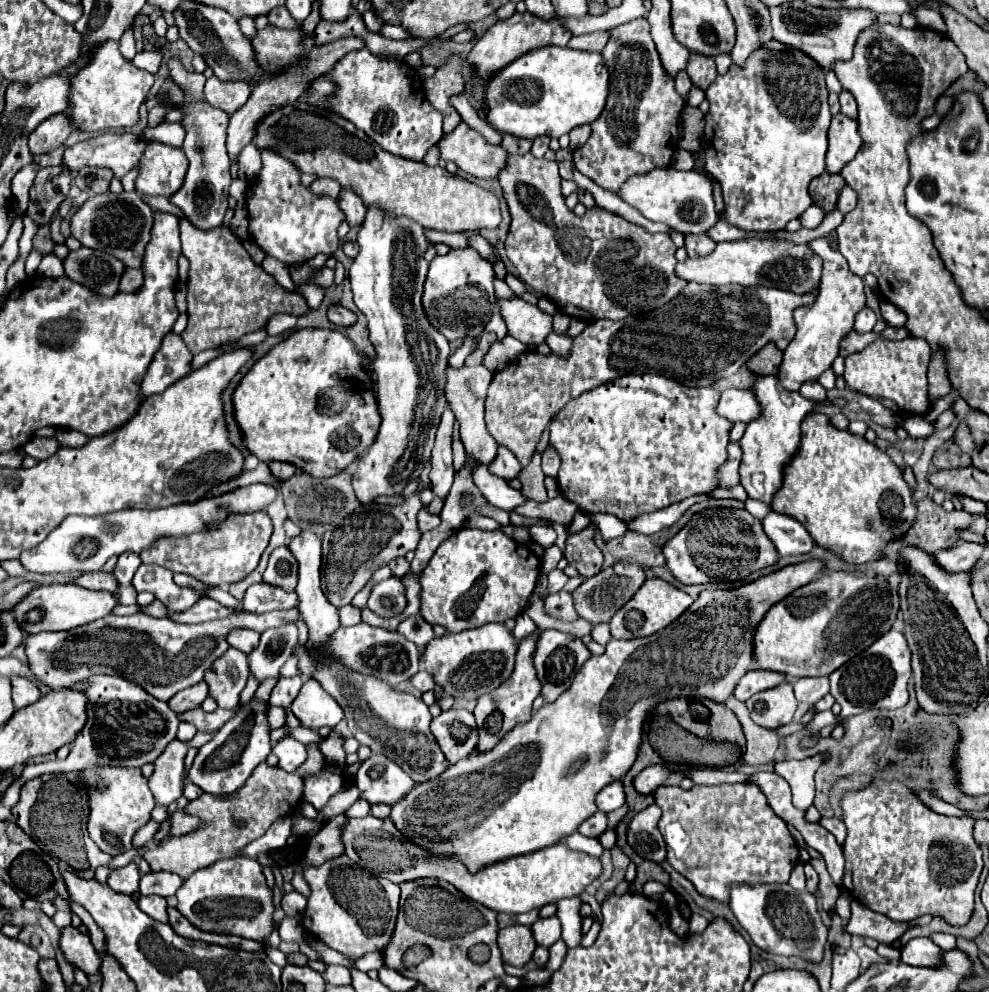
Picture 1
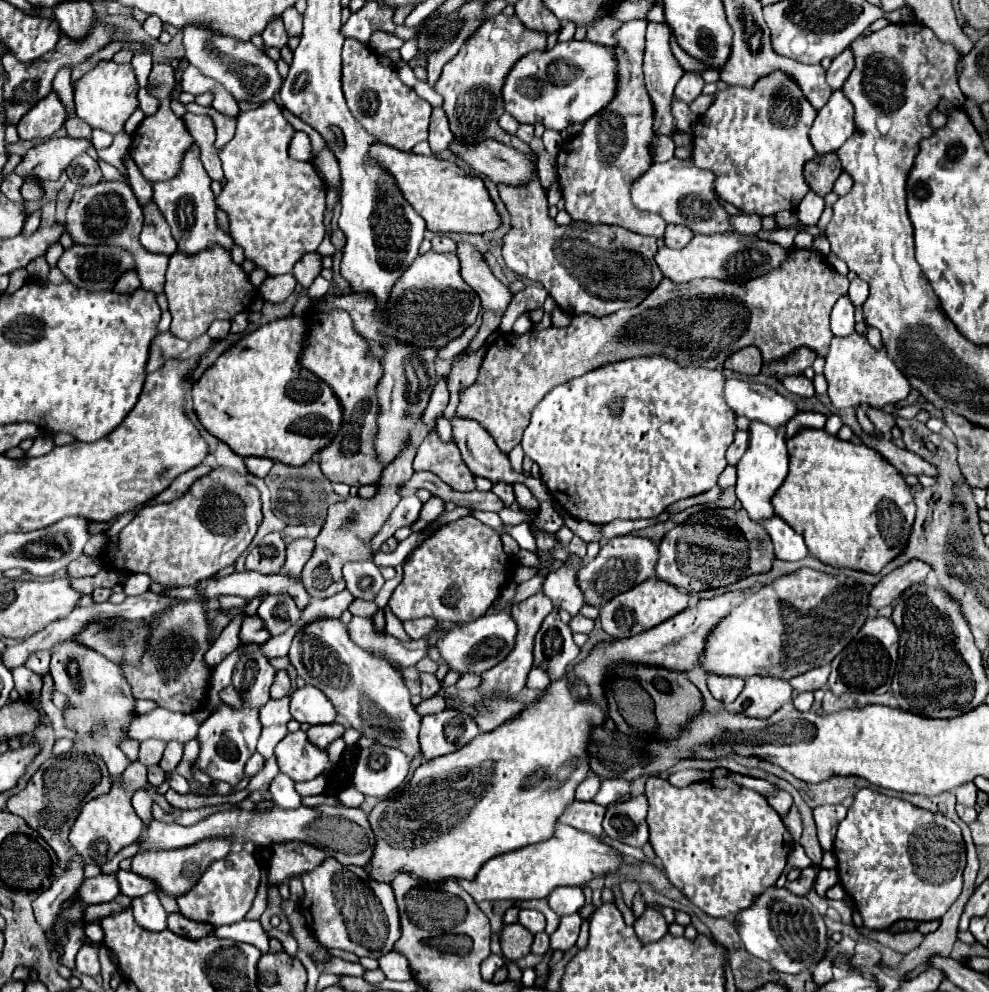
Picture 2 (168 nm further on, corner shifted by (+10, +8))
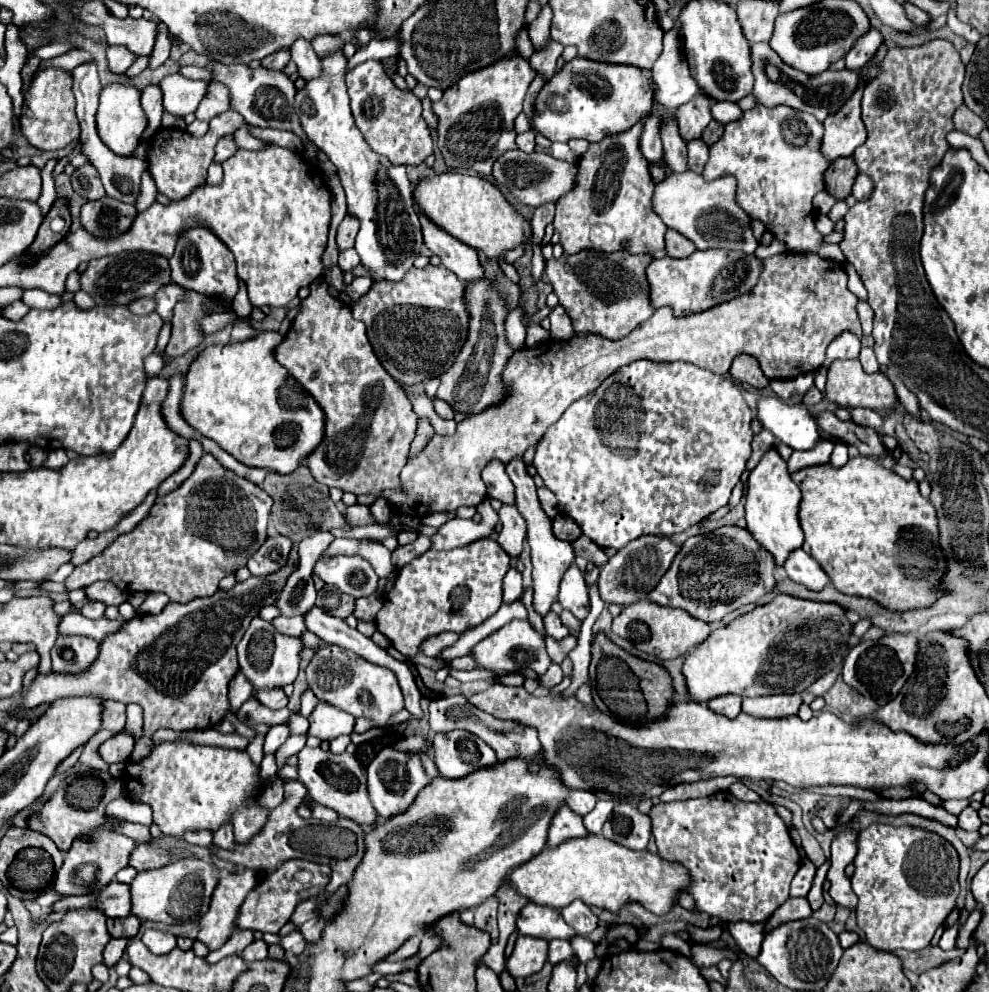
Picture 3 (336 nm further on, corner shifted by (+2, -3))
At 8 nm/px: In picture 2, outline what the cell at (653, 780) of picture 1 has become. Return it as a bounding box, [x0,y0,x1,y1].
[594,778,632,806]

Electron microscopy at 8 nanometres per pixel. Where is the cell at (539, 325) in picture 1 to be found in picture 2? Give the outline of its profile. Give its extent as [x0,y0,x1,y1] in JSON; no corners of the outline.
[456,242,514,314]

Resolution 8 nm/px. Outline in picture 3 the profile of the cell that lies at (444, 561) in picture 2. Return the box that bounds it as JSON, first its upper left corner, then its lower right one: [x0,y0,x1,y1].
[376,539,510,655]

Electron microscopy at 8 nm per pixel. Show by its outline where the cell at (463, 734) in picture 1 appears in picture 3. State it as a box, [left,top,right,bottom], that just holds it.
[432,731,498,779]

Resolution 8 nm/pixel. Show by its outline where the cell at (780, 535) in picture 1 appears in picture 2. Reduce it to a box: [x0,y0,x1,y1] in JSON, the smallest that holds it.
[760,516,808,560]

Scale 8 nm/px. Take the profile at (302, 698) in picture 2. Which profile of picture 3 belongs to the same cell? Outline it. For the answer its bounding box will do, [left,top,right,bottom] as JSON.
[308,703,354,741]

